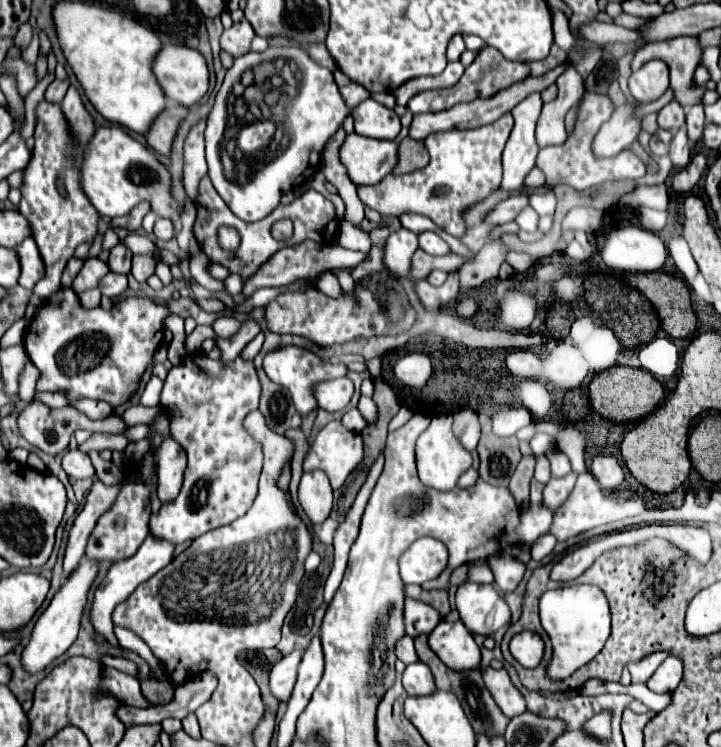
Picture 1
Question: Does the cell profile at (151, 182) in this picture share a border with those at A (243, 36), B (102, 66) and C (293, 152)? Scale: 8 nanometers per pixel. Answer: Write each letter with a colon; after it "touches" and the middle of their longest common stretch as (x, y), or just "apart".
A: apart
B: touches (116, 125)
C: apart

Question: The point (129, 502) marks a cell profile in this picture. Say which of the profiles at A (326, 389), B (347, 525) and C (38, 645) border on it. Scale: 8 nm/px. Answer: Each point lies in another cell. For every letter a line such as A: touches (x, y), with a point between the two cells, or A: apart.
A: apart
B: apart
C: touches (92, 559)

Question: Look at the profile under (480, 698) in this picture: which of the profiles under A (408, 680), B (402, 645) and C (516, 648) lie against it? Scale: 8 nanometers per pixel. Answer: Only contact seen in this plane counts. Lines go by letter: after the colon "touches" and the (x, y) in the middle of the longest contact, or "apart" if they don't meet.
A: touches (430, 671)
B: touches (415, 649)
C: apart

